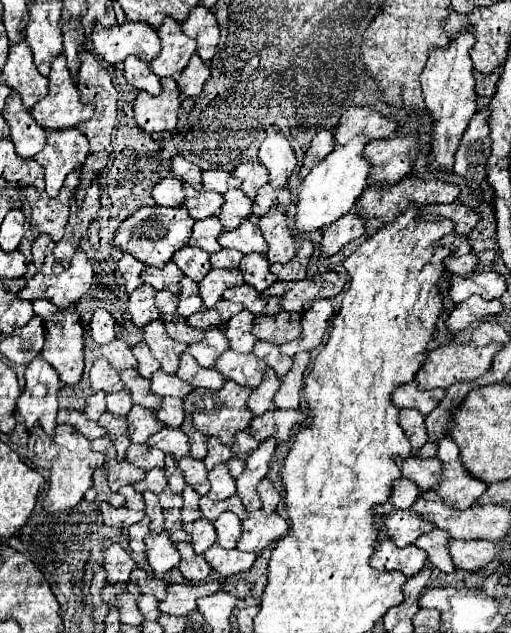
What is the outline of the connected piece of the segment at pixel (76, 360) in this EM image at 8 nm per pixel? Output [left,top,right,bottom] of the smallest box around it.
[33,299,85,385]

